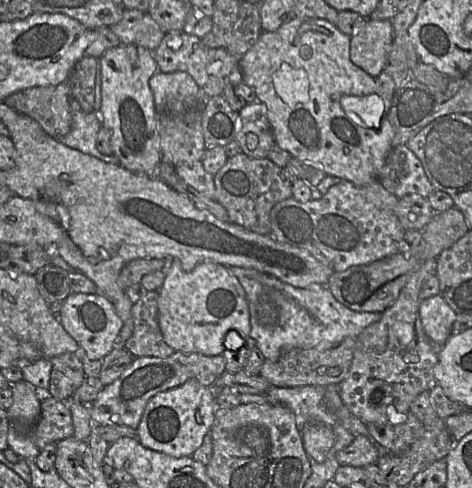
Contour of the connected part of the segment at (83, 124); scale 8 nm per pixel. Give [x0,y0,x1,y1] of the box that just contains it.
[58,100,119,165]

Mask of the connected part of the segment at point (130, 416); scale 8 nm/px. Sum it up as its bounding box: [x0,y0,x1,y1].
[88,352,226,430]

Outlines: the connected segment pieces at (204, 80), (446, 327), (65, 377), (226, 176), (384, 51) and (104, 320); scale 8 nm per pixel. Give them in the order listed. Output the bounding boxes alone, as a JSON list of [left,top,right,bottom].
[[153,30,243,98],[419,295,456,349],[48,353,86,401],[214,152,293,235],[350,18,394,77],[60,293,122,360]]

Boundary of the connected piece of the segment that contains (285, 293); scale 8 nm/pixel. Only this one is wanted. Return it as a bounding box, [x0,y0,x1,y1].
[226,266,380,362]

